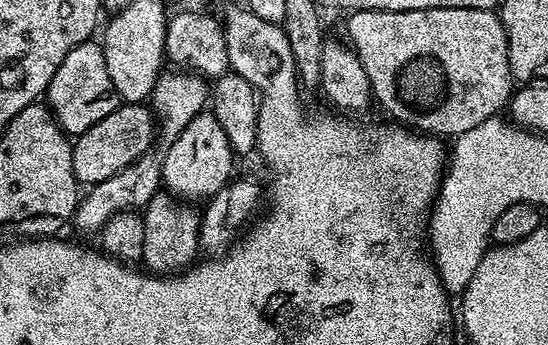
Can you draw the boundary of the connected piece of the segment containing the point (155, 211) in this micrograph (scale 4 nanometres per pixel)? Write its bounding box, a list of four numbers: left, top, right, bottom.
[142,191,201,274]

